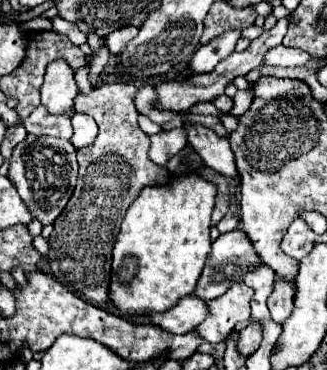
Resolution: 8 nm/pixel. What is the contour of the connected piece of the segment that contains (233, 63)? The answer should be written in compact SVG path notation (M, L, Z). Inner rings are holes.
M289 17L287 19L279 19L277 25L263 33L261 37L253 39L251 45L243 51L243 53L231 53L229 57L221 61L211 73L203 73L203 75L197 75L197 77L191 77L187 83L183 81L159 81L155 85L155 91L157 91L157 107L159 109L171 109L171 111L177 111L177 113L185 113L189 111L195 103L201 103L201 101L213 101L215 97L223 95L225 93L225 87L229 85L237 76L246 76L251 70L258 67L263 63L263 57L269 49L281 45L281 39L287 31L287 23L289 23Z

